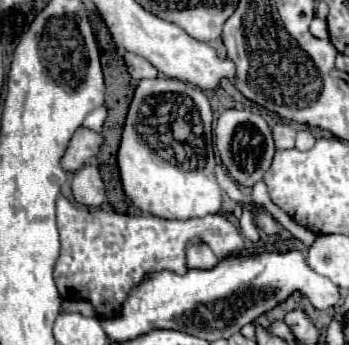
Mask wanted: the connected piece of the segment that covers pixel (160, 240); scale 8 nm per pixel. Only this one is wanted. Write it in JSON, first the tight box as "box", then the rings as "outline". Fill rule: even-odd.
{"box":[54,198,248,318],"outline":[[[66,198],[56,202],[56,218],[60,232],[60,258],[54,268],[54,282],[64,300],[88,300],[98,312],[98,318],[112,316],[134,288],[152,270],[186,272],[174,268],[174,260],[184,258],[184,248],[190,240],[206,240],[216,257],[244,250],[248,244],[238,226],[226,214],[210,214],[192,220],[162,220],[156,216],[128,216],[114,210],[88,210]]]}

